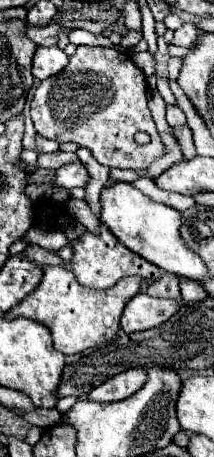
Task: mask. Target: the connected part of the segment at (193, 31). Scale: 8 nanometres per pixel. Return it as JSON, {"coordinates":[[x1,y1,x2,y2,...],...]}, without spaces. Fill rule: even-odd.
{"coordinates":[[184,23,180,29,174,31,172,43,178,47,194,47,198,41,198,29,194,23]]}

